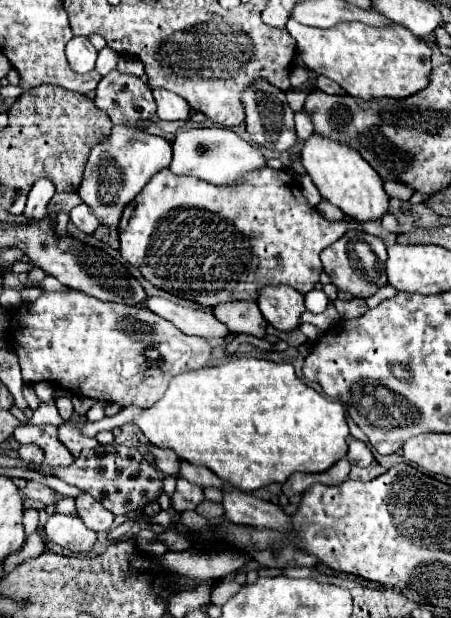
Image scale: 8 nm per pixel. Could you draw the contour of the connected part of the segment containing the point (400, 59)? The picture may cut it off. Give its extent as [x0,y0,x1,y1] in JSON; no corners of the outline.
[287,19,431,99]

